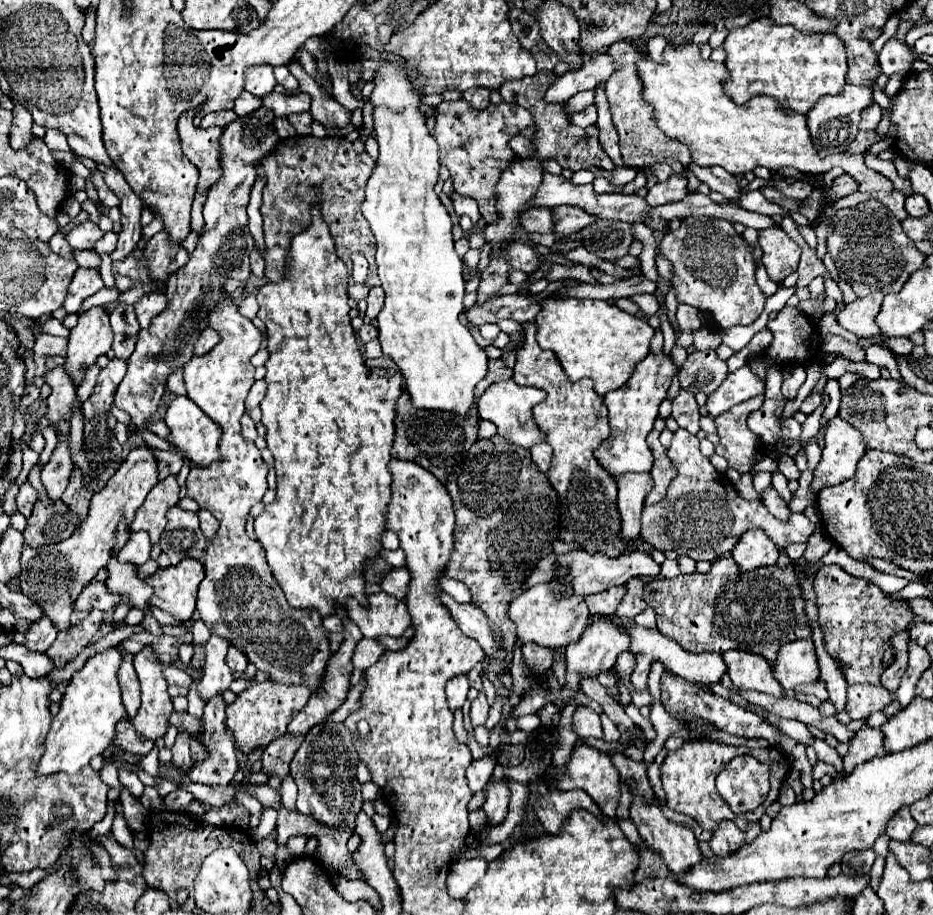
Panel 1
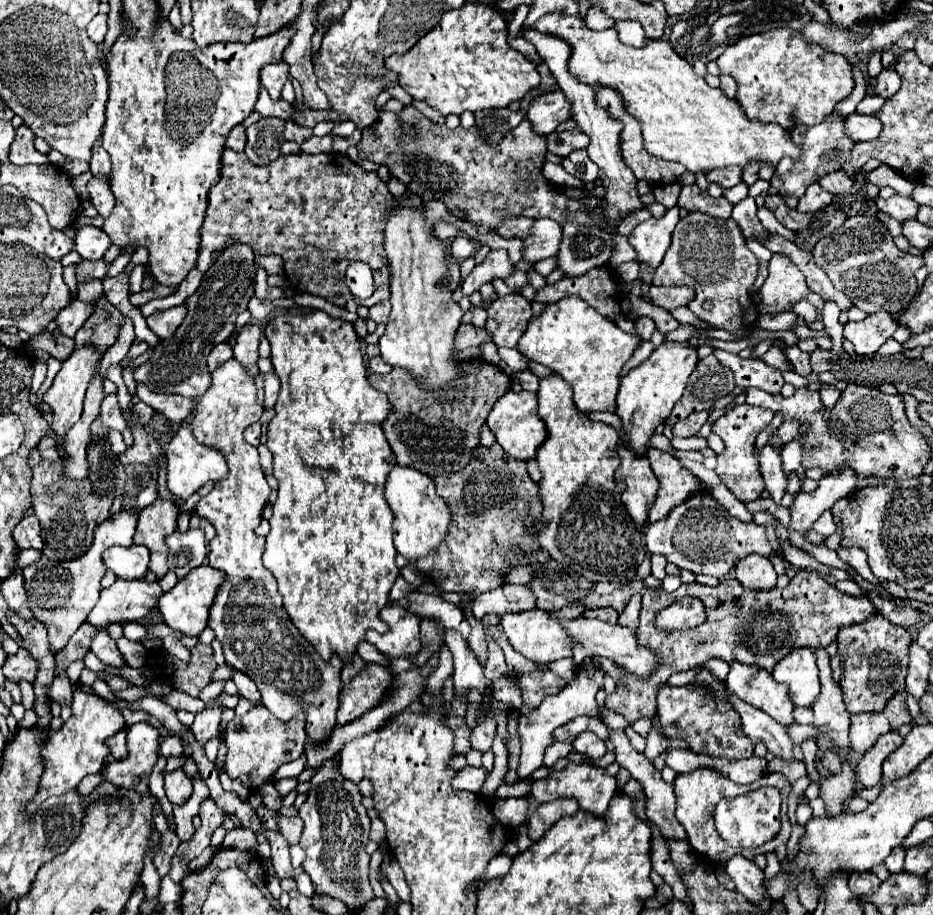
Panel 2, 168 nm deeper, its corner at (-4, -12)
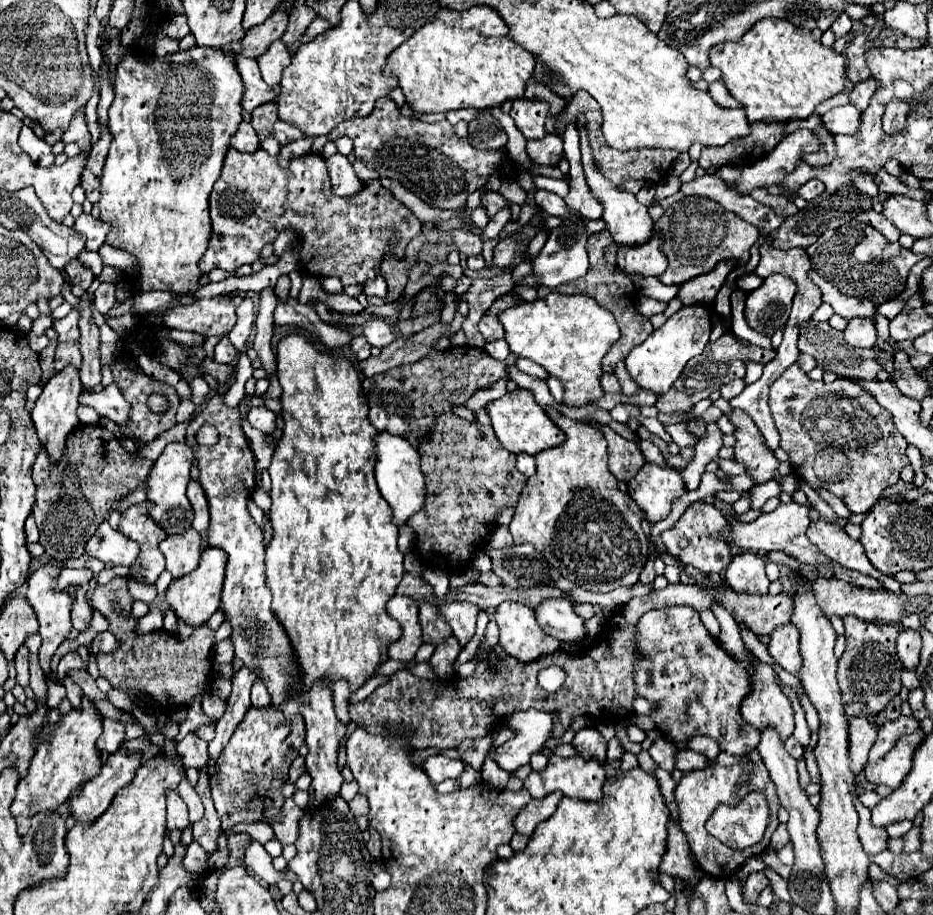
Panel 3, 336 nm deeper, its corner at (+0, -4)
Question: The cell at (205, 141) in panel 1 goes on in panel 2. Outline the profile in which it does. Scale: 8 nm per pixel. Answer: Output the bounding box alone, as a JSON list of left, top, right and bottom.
[197,149,395,307]

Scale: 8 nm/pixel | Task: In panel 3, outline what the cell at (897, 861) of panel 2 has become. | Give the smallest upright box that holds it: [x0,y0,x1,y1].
[855,797,888,857]

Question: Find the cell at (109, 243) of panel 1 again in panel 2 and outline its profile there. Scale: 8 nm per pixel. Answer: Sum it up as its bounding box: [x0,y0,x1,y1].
[75,259,107,283]

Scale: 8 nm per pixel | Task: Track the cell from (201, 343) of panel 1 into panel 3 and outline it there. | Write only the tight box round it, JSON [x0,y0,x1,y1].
[213,337,237,363]

